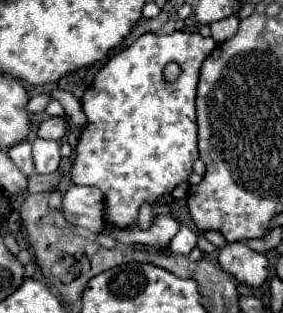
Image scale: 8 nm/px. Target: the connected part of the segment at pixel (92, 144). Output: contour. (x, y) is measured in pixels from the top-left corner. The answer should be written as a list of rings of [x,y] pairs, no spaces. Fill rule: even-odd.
[[[143,33],[133,45],[115,53],[95,73],[93,85],[85,89],[81,109],[87,115],[87,125],[81,129],[69,177],[75,185],[93,185],[103,193],[103,219],[111,229],[135,225],[141,205],[155,205],[161,195],[171,195],[193,173],[193,161],[199,157],[195,89],[201,65],[215,45],[217,43],[211,37],[199,33]],[[167,63],[177,63],[181,67],[177,81],[165,81],[163,69]]]

